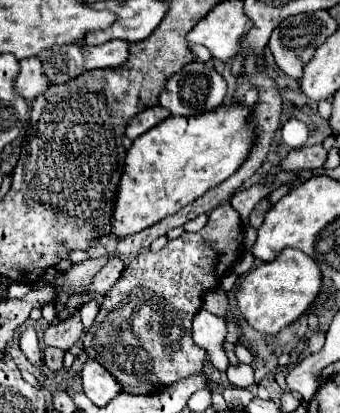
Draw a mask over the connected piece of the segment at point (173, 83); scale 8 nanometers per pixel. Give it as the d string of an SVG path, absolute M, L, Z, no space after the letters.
M195 60L169 78L159 100L161 100L161 106L175 116L195 116L195 114L217 108L217 104L223 102L225 94L227 94L225 78L211 64L203 64Z

